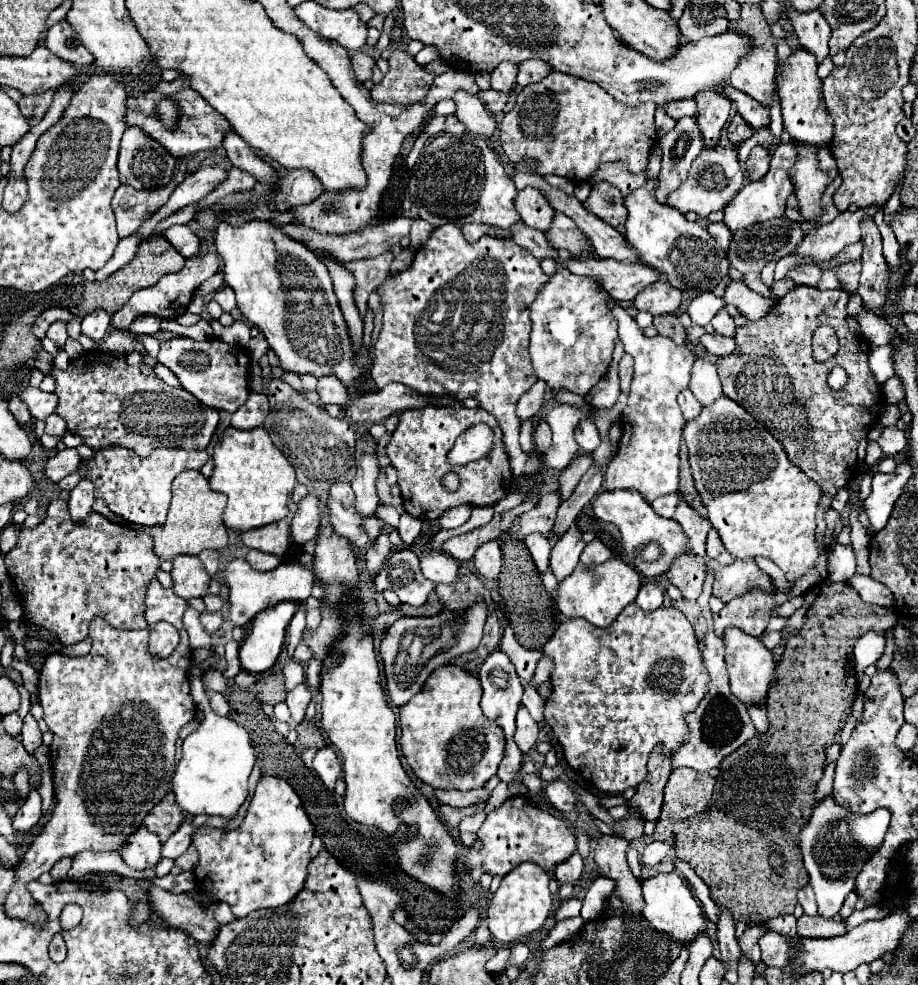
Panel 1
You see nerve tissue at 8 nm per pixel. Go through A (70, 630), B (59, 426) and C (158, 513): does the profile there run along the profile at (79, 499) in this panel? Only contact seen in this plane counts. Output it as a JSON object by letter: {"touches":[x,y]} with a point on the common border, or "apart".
{"A":{"touches":[72,517]},"B":"apart","C":{"touches":[93,486]}}

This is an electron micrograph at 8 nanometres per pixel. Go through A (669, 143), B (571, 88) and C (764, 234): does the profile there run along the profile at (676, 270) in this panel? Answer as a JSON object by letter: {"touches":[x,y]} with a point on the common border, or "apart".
{"A":{"touches":[656,177]},"B":{"touches":[648,156]},"C":{"touches":[727,258]}}

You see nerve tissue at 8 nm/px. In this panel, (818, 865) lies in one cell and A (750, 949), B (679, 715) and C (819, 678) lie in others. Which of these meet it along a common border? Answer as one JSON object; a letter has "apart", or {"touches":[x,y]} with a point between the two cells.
{"A":"apart","B":"apart","C":{"touches":[799,846]}}

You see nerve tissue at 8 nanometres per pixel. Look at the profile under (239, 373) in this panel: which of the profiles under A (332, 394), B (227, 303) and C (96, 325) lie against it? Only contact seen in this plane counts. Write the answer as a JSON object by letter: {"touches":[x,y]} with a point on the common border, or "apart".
{"A":"apart","B":"apart","C":"apart"}

